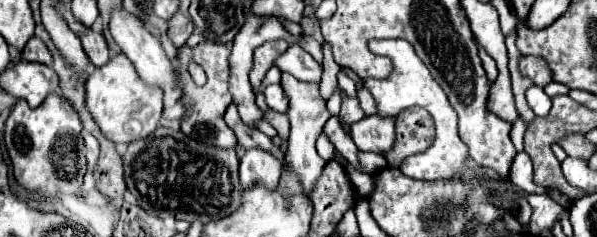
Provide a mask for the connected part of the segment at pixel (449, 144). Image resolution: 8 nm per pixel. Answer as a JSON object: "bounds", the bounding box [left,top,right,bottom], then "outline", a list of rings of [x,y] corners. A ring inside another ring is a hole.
{"bounds":[365,39,467,180],"outline":[[[373,39],[369,41],[369,49],[375,54],[393,58],[393,74],[387,80],[373,80],[373,78],[365,80],[365,84],[377,104],[377,116],[395,118],[405,108],[423,106],[435,120],[437,136],[435,136],[433,146],[429,150],[425,150],[423,154],[413,154],[413,156],[405,158],[399,166],[401,172],[405,176],[417,178],[417,180],[439,180],[439,178],[461,176],[465,160],[467,160],[467,146],[461,142],[461,138],[457,134],[457,114],[451,108],[443,88],[433,80],[427,66],[421,62],[421,58],[417,58],[413,46],[403,39]]]}

